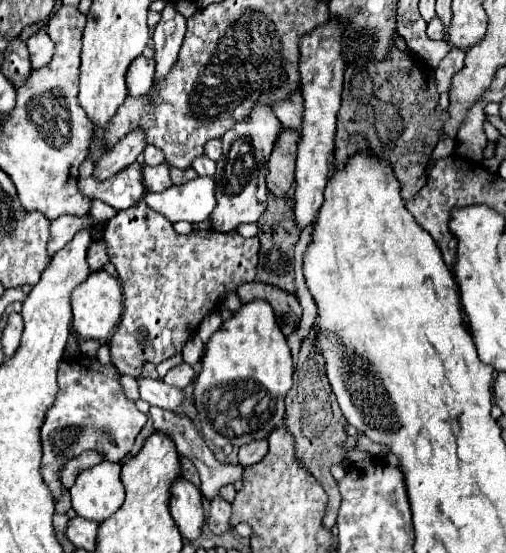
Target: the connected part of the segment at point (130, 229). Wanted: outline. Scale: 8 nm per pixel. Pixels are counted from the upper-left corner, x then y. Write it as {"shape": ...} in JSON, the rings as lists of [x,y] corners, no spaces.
{"shape":[[[144,198],[110,218],[106,222],[102,240],[106,242],[108,258],[118,272],[124,294],[124,312],[114,336],[108,342],[108,348],[112,364],[120,370],[120,374],[128,374],[132,378],[142,374],[142,366],[146,362],[160,364],[162,360],[182,352],[182,346],[192,332],[196,332],[202,318],[208,316],[226,294],[236,292],[240,284],[254,280],[260,248],[260,240],[256,236],[242,238],[238,232],[220,234],[214,230],[192,230],[190,234],[182,236],[172,228],[172,222],[152,210]]]}

